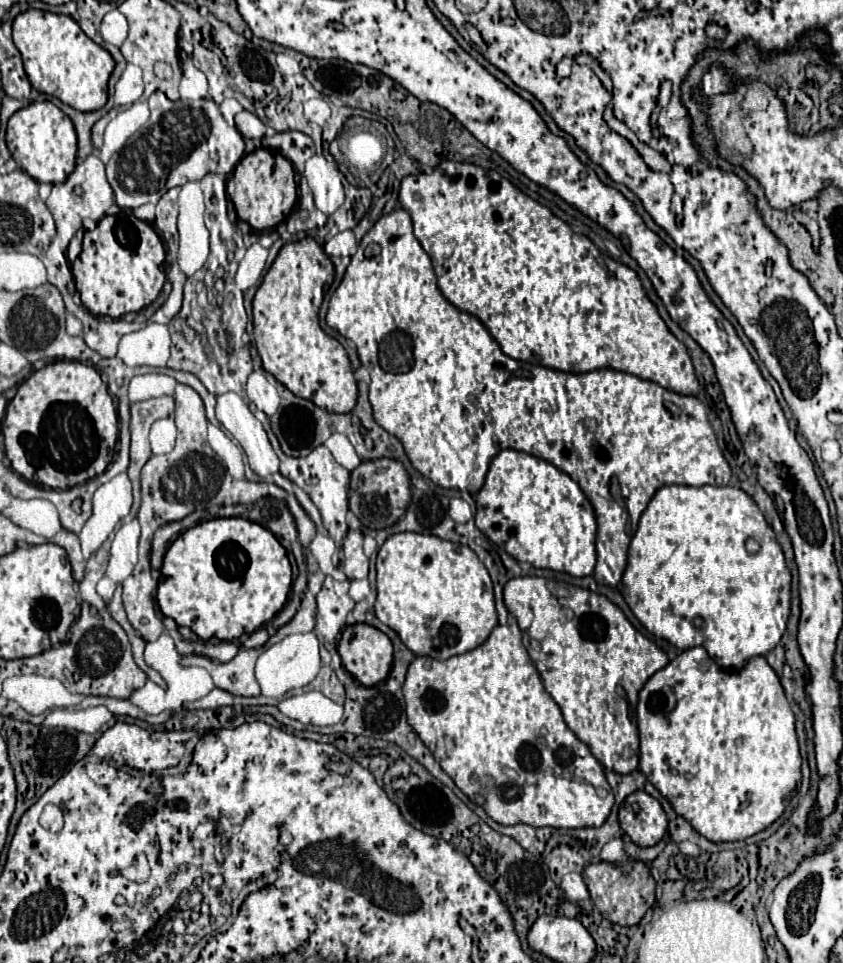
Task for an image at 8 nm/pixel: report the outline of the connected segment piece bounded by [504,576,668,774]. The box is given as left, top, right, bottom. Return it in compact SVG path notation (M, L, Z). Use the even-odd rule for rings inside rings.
M540 576L512 578L504 586L504 604L516 618L522 630L522 642L538 668L546 692L560 706L568 728L590 746L598 762L618 774L630 774L638 770L638 728L636 728L636 704L638 692L644 682L660 668L668 664L668 656L652 640L636 632L624 612L612 604L606 596L570 586L566 598L556 598L546 588L546 580Z

